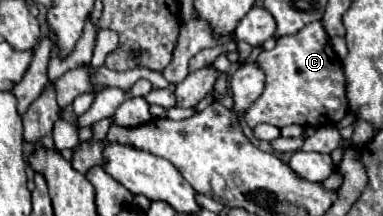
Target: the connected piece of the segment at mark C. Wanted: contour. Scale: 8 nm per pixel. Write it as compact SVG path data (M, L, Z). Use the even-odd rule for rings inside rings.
M320 22L308 24L292 36L278 38L272 50L262 50L256 66L264 72L266 84L262 96L250 106L244 120L250 128L266 122L278 128L298 124L302 128L336 126L348 114L346 80L342 62L330 46Z

